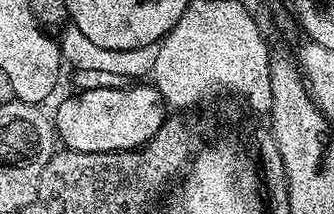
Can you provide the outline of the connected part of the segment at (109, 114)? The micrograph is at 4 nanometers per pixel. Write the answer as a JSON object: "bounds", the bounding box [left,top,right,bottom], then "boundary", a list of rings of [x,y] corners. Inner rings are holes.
{"bounds":[54,84,166,152],"boundary":[[[152,84],[94,88],[73,95],[57,108],[54,125],[59,141],[74,152],[116,152],[147,146],[166,117],[165,100]]]}

